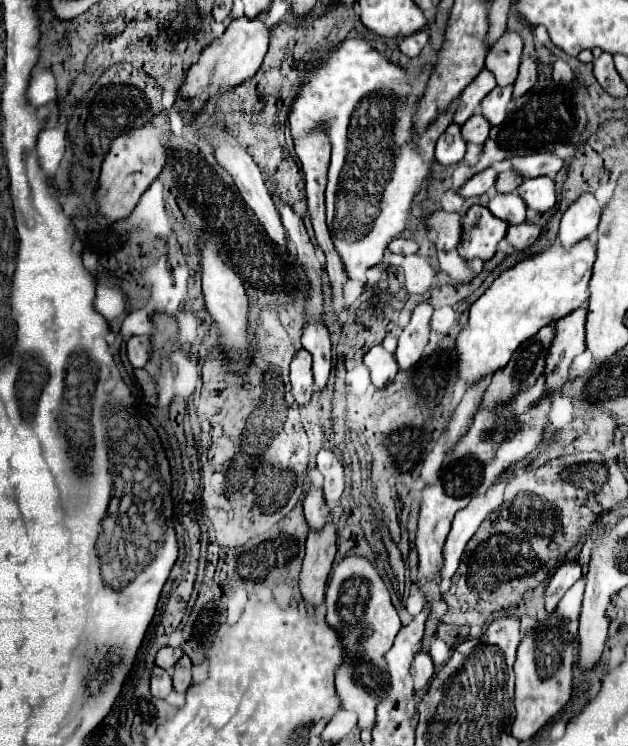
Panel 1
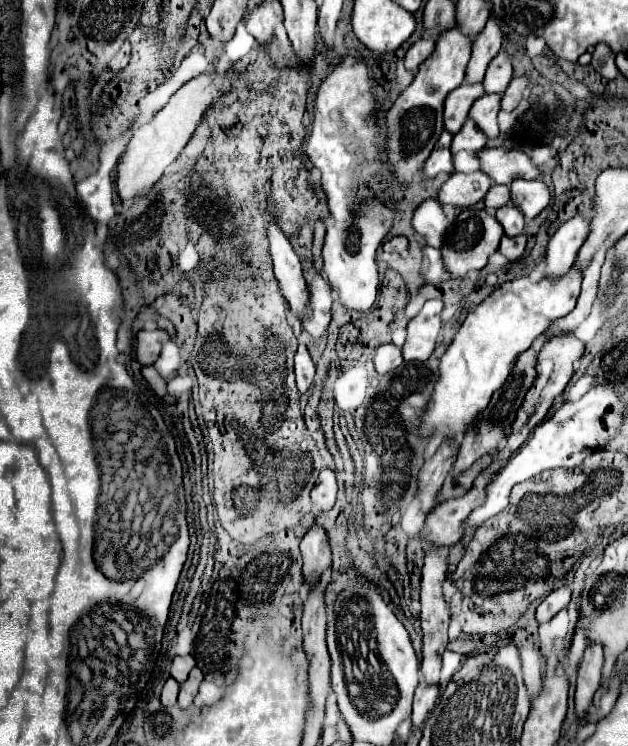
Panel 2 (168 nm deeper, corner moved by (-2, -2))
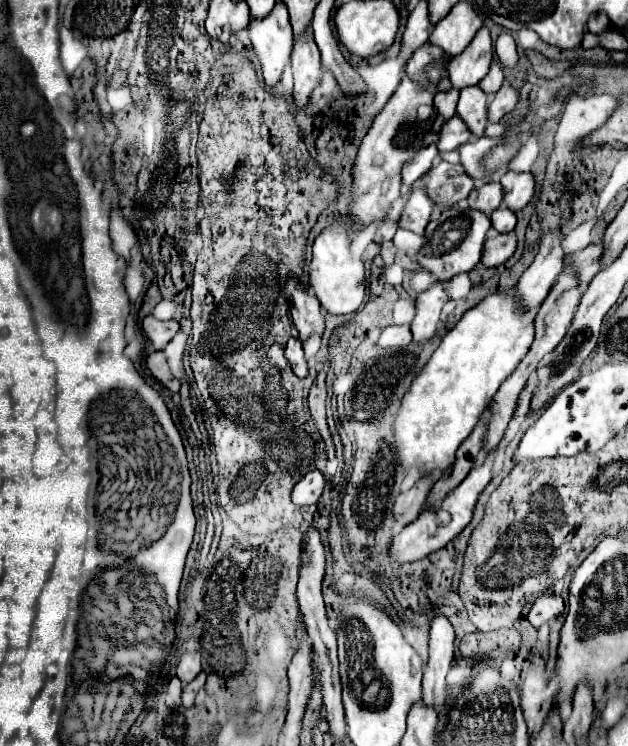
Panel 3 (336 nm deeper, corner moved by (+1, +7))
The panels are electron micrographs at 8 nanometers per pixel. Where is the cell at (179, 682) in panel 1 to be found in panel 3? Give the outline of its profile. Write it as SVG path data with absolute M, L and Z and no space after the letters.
M200 672L200 676L196 676L192 682L188 682L184 686L184 690L182 690L182 704L184 704L184 708L190 708L194 704L194 696L204 686L204 682L206 682L206 674Z

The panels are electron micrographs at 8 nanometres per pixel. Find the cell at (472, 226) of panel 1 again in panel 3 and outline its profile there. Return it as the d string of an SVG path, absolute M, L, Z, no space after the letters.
M452 206L440 214L438 220L426 226L426 244L420 250L418 262L426 268L436 280L450 280L460 272L470 272L482 258L486 234L490 230L490 218L478 210L462 210Z

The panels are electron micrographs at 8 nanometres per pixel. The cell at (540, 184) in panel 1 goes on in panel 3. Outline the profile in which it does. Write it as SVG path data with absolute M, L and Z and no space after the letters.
M506 172L500 184L504 188L504 202L514 212L522 210L536 192L536 180L530 172Z

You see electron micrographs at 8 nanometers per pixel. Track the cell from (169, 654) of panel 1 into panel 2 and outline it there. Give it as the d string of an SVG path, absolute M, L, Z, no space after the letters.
M191 655L187 657L175 657L173 667L171 667L171 677L177 679L179 683L185 683L189 677L189 671L195 667L195 659Z

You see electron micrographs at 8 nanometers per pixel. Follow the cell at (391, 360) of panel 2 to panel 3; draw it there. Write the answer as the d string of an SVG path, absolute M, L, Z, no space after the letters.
M388 326L382 330L378 346L380 348L402 348L412 342L410 326Z

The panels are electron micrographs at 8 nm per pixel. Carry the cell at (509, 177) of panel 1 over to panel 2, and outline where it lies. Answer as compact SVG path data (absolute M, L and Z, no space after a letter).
M493 185L487 191L483 203L485 203L485 209L499 209L503 205L509 205L509 187L505 187L505 185Z

